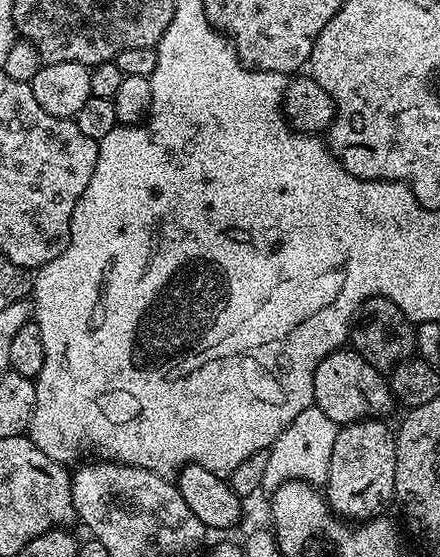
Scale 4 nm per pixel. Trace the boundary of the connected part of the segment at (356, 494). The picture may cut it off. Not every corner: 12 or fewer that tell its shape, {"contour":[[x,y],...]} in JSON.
{"contour":[[380,418],[337,431],[322,495],[367,522],[393,503],[396,438]]}

